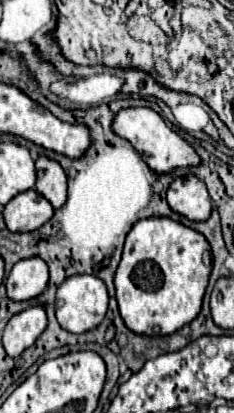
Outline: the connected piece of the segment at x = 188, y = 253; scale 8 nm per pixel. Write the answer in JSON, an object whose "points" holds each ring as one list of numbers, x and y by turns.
{"points":[[144,218,138,220,126,236,124,254,114,276,116,300,124,324,144,336,174,334,190,324,200,308,208,286,210,268,202,262,204,250,210,244,206,236,172,220]]}

